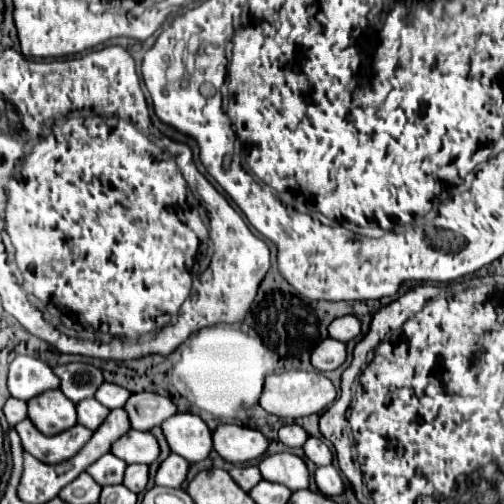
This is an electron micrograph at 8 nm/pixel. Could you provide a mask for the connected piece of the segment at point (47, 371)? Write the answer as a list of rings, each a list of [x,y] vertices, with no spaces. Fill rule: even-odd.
[[[20,355],[10,363],[8,391],[12,397],[28,401],[34,395],[58,387],[60,387],[60,379],[52,373],[52,369],[44,361],[36,357]]]

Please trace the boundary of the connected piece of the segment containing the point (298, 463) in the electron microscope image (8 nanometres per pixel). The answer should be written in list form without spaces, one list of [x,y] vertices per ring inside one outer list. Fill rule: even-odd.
[[[292,453],[268,455],[260,461],[258,467],[260,467],[262,479],[272,481],[272,483],[282,483],[290,491],[298,491],[298,489],[308,487],[306,463]]]

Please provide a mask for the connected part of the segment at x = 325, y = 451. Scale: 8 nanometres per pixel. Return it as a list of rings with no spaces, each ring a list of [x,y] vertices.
[[[308,437],[302,449],[304,449],[306,457],[308,457],[312,463],[316,463],[316,465],[330,465],[330,463],[332,463],[332,453],[330,453],[330,449],[324,445],[322,439]]]

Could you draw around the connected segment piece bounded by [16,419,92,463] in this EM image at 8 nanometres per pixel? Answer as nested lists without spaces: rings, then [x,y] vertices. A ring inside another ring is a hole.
[[[30,419],[20,421],[16,425],[16,431],[22,439],[24,449],[30,455],[34,455],[36,459],[40,459],[42,463],[62,463],[62,461],[70,459],[92,437],[92,431],[82,425],[74,425],[64,433],[46,437],[32,425]]]

